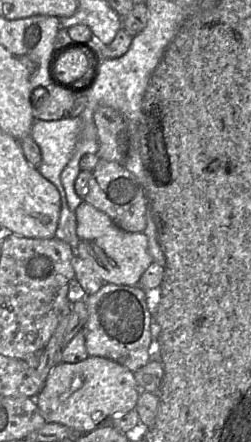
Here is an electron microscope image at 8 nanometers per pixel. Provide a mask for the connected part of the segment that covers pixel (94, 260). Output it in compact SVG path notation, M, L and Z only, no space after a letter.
M84 201L75 215L79 240L75 255L83 258L106 283L138 286L141 276L153 262L146 234L122 230L107 214Z

